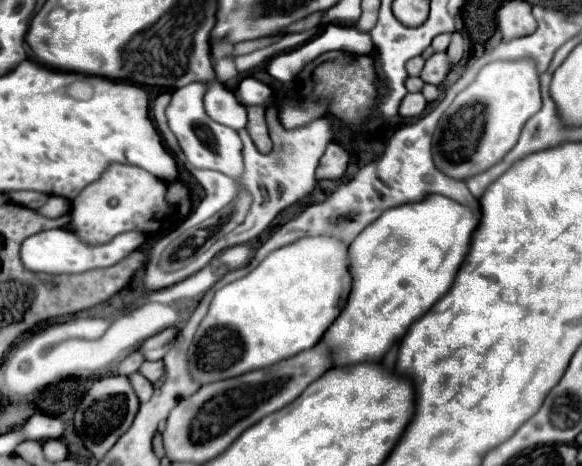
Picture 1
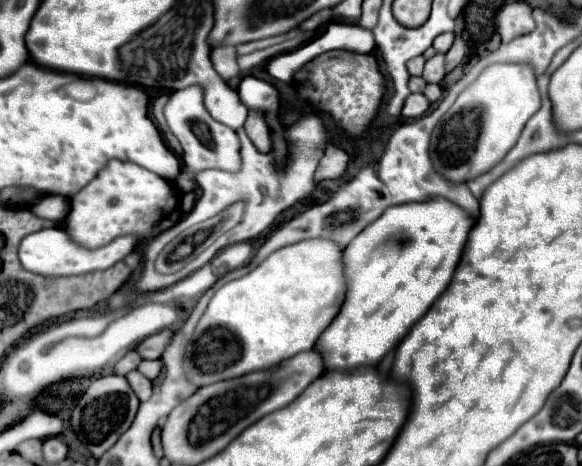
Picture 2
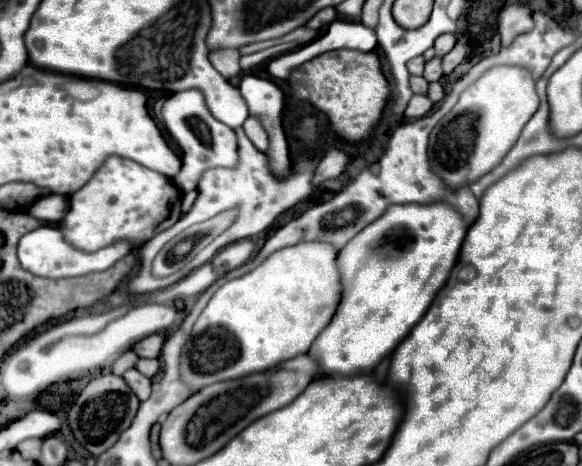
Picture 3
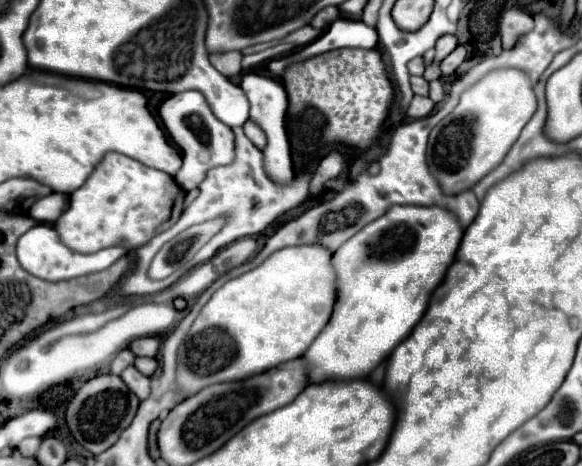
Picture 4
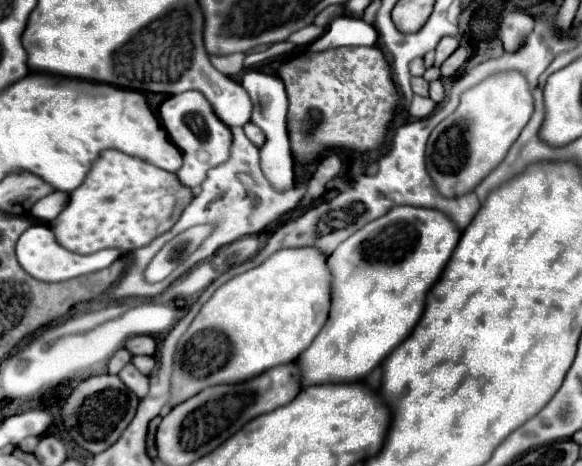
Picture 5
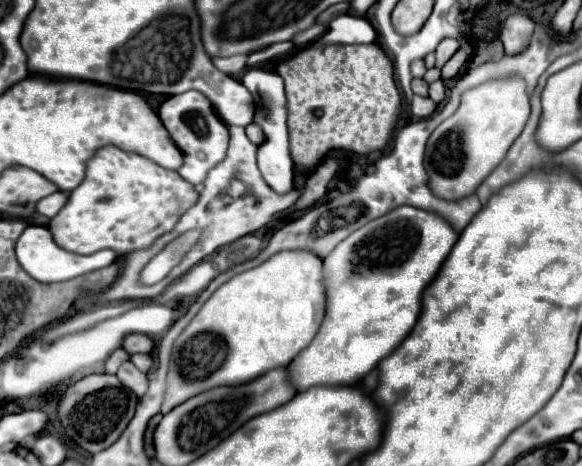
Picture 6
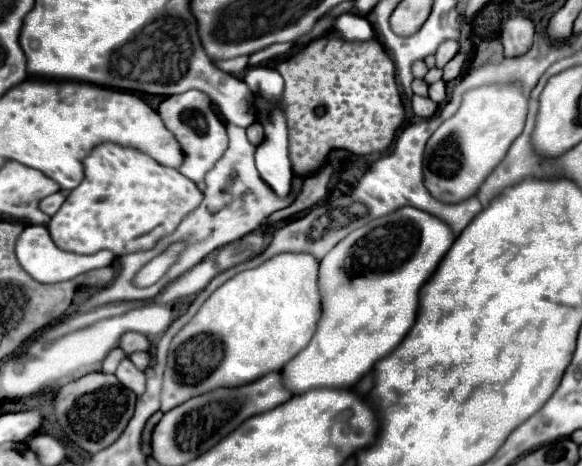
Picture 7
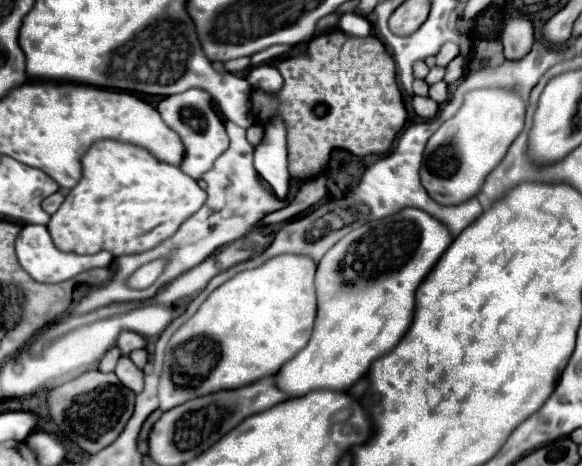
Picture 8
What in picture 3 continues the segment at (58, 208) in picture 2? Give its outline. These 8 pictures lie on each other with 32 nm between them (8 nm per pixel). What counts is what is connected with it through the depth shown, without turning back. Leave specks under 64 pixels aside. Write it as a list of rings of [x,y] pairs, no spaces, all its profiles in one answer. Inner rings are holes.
[[[48,194],[38,198],[32,206],[30,212],[36,214],[38,218],[48,216],[48,218],[62,218],[68,210],[68,198],[60,196],[60,194]]]

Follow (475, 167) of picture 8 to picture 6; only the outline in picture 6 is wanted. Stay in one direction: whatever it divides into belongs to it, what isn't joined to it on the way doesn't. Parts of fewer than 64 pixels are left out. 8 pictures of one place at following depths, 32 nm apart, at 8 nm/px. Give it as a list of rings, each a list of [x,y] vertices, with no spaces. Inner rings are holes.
[[[508,76],[508,78],[496,78],[488,80],[468,92],[462,94],[462,102],[454,116],[446,118],[428,138],[426,144],[426,158],[424,166],[430,176],[430,188],[436,196],[444,200],[460,200],[468,194],[472,194],[482,180],[504,160],[508,148],[512,142],[520,136],[526,120],[530,116],[530,94],[526,90],[526,82],[520,76]]]

